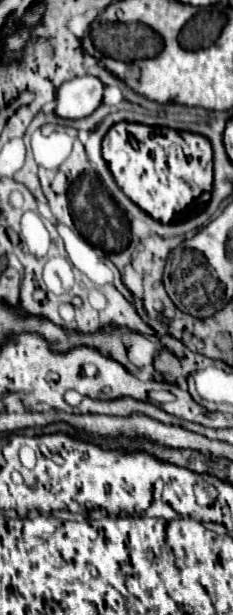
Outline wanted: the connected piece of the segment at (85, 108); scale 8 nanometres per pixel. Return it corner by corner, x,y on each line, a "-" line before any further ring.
76,76
70,82
64,82
58,90
56,114
62,118
78,120
90,116
104,98
104,84
96,76

